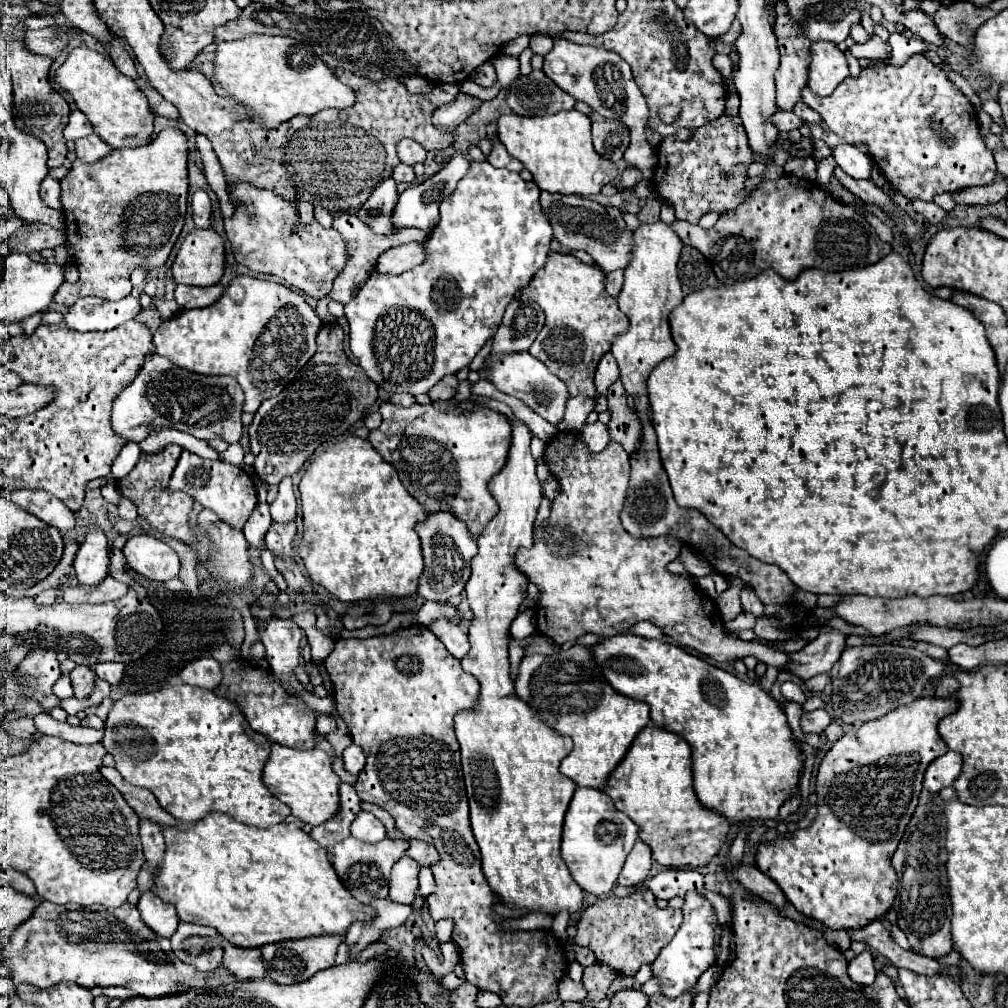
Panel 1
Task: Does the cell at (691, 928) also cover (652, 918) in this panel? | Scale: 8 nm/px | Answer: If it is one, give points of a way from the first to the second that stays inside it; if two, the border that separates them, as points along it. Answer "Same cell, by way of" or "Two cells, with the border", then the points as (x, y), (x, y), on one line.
Two cells, with the border (654, 960), (658, 958), (662, 947), (665, 947), (670, 942), (670, 939), (674, 938), (676, 931), (680, 928), (683, 921), (683, 911), (681, 909)

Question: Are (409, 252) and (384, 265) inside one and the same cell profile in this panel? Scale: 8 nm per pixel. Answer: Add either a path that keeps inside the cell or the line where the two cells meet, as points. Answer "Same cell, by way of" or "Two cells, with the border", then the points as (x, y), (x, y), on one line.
Same cell, by way of (396, 259)

